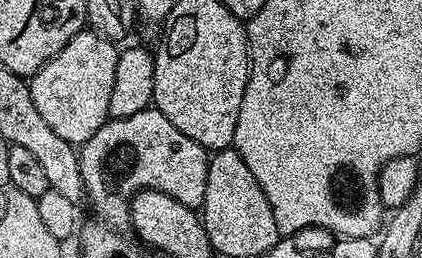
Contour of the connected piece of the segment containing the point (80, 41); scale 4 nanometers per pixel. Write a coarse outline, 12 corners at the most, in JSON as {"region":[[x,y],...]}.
{"region":[[83,28],[29,79],[60,140],[110,118],[118,52]]}

